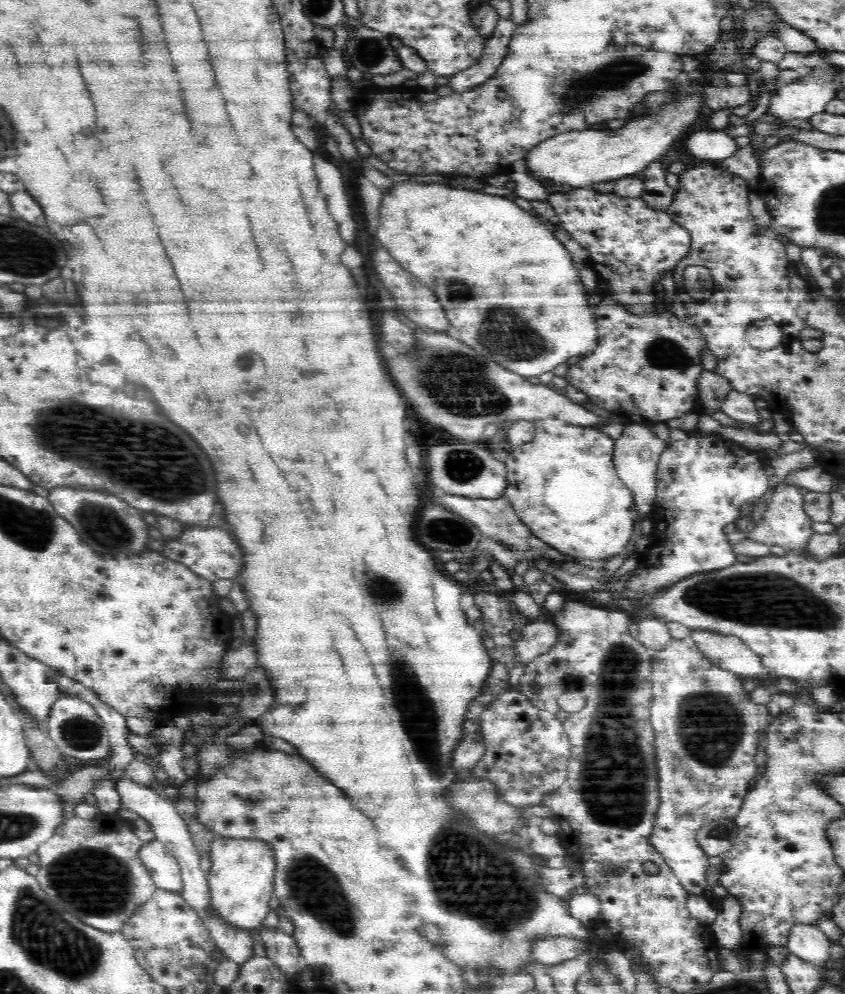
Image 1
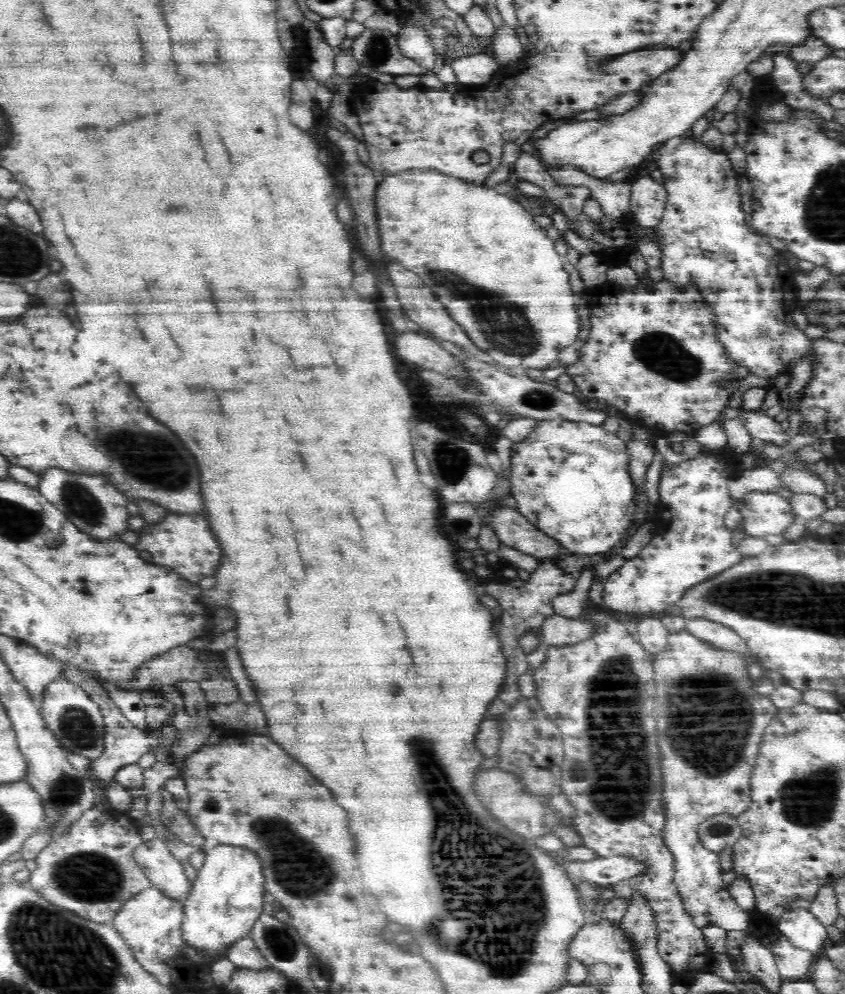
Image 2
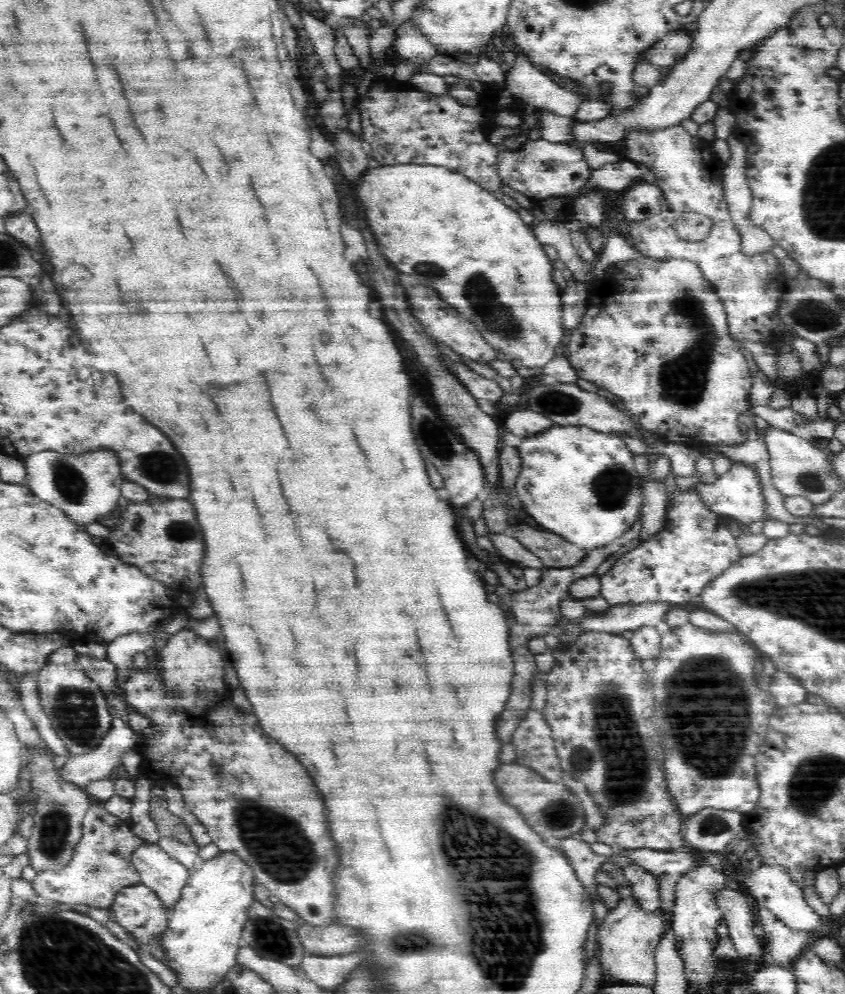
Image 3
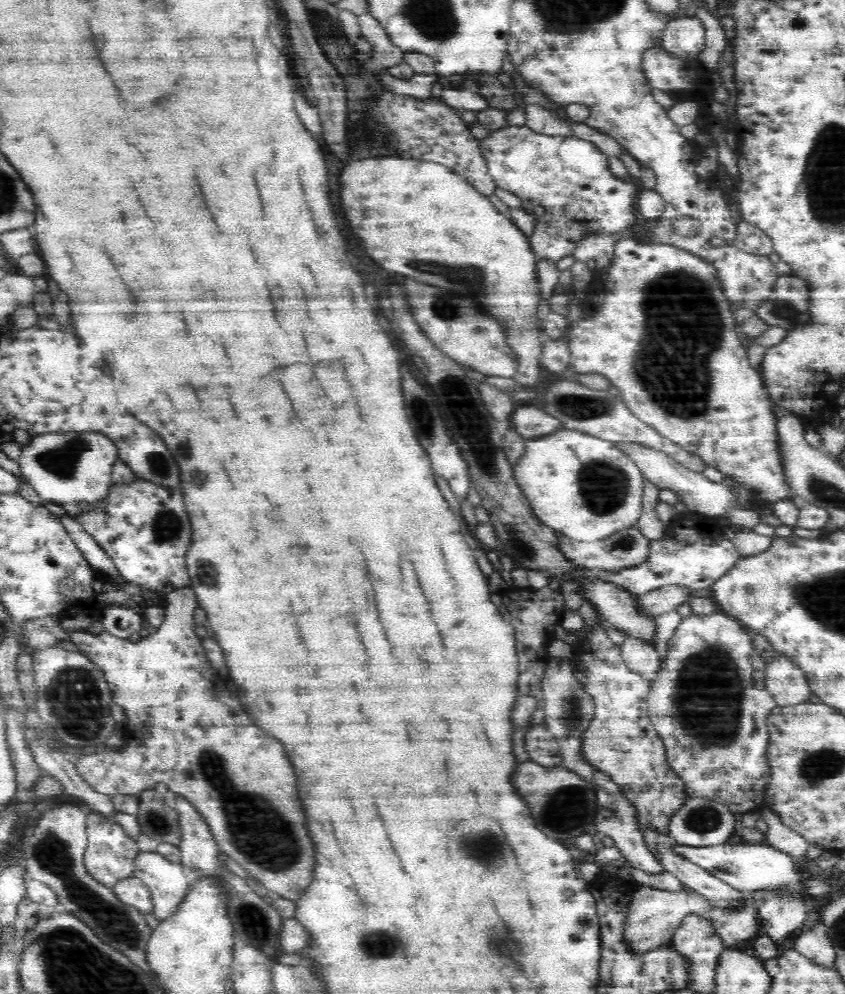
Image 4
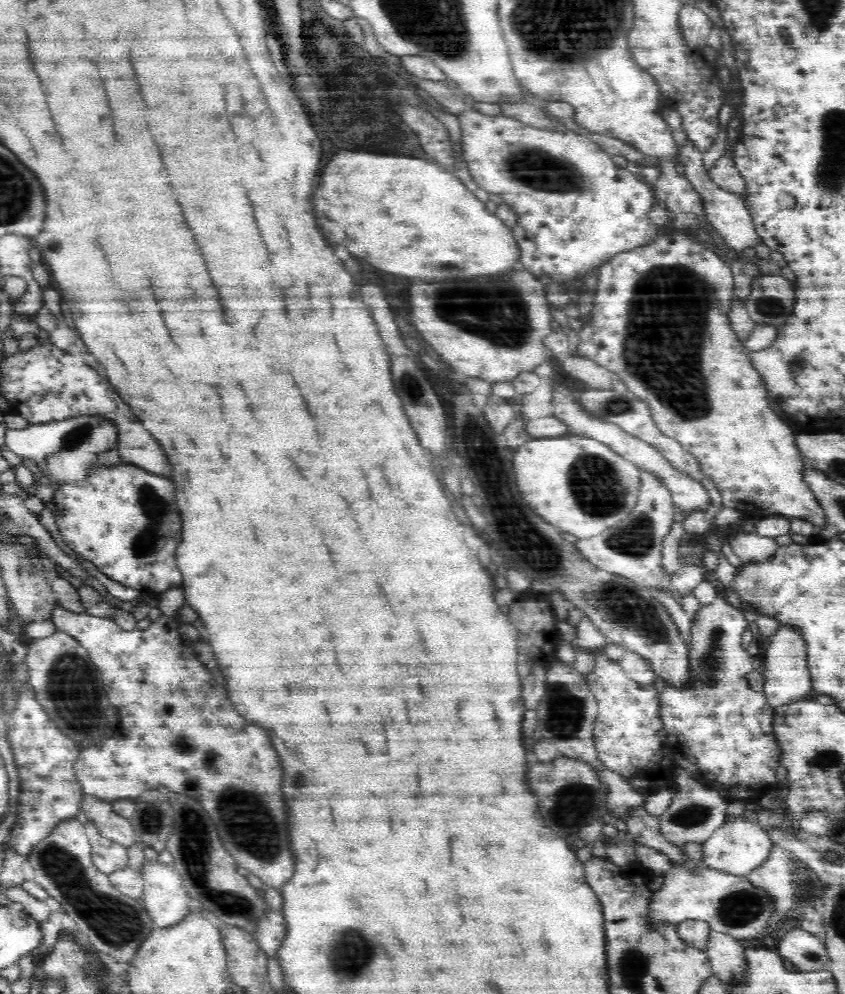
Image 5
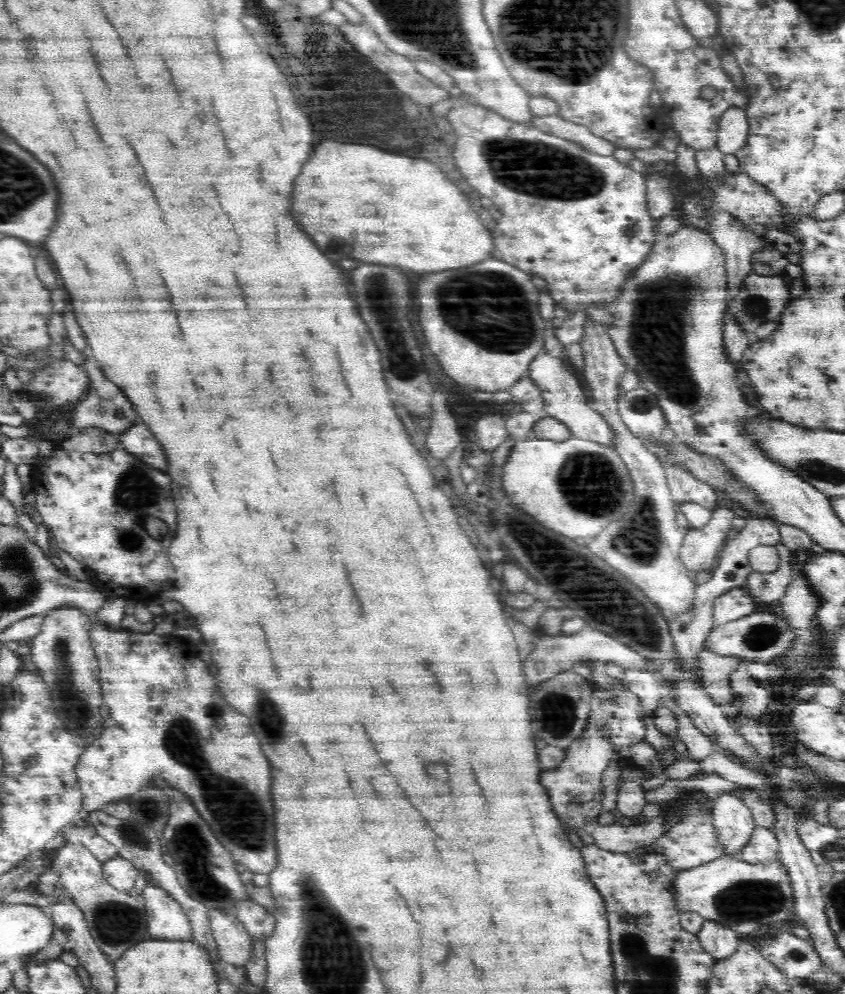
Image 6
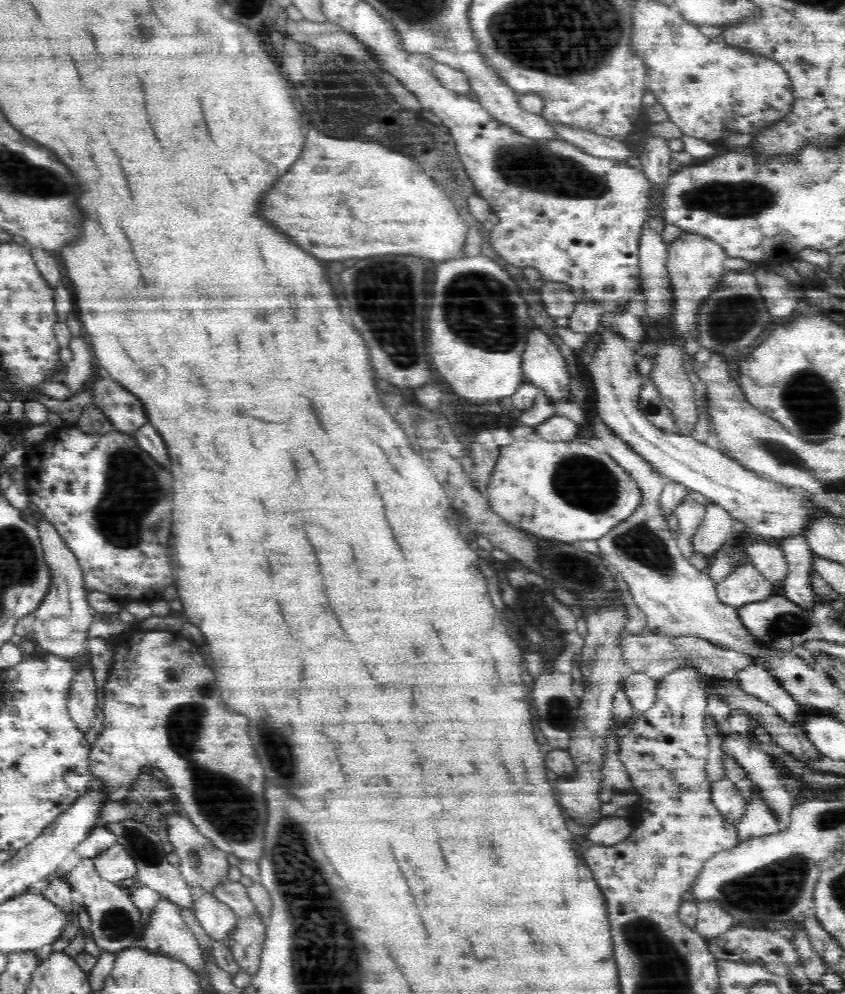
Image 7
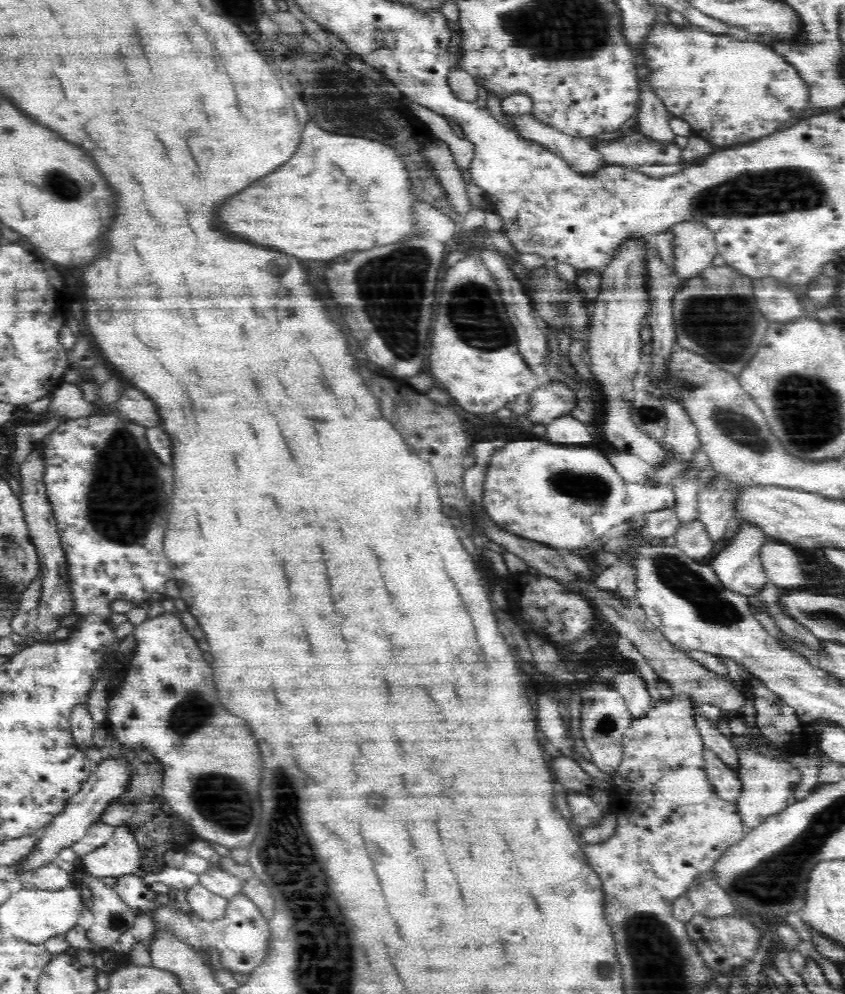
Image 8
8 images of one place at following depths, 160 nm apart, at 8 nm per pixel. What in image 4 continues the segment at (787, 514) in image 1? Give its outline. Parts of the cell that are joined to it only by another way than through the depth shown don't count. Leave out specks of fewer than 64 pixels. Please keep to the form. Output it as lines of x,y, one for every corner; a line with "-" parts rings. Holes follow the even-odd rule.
620,440
616,444
626,454
628,460
636,464
642,471
646,482
659,490
672,490
677,500
686,504
689,512
696,512
705,517
713,518
718,514
724,514
726,510
735,506
736,495
730,487
714,483
704,477
703,473
697,473
686,468
664,451
631,440

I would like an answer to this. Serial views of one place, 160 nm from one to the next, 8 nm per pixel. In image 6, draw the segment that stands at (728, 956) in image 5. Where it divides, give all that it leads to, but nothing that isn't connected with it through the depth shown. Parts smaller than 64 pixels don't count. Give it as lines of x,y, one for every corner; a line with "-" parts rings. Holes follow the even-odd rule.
704,920
696,935
704,950
717,959
730,956
737,949
740,937
737,932
728,928
728,925
718,920

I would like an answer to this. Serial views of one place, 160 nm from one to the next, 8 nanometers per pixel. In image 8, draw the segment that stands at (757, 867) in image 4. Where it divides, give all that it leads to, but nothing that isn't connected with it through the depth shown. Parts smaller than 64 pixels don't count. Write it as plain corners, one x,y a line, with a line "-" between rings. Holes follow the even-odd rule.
704,748
702,754
708,781
714,786
720,797
728,801
737,801
741,794
741,783
737,769
722,759
719,753

